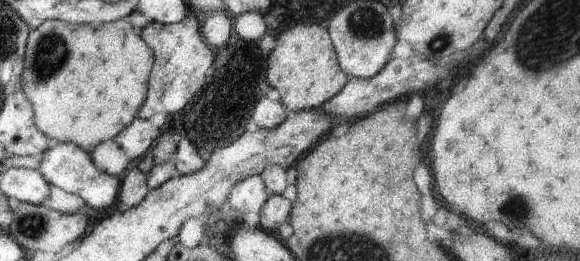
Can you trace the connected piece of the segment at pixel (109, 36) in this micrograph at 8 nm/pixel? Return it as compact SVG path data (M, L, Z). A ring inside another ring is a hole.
M47 19L29 34L25 52L23 90L31 102L35 126L47 138L58 143L73 143L91 154L98 144L113 140L137 118L147 96L153 65L153 50L143 42L140 31L125 19L95 26Z

